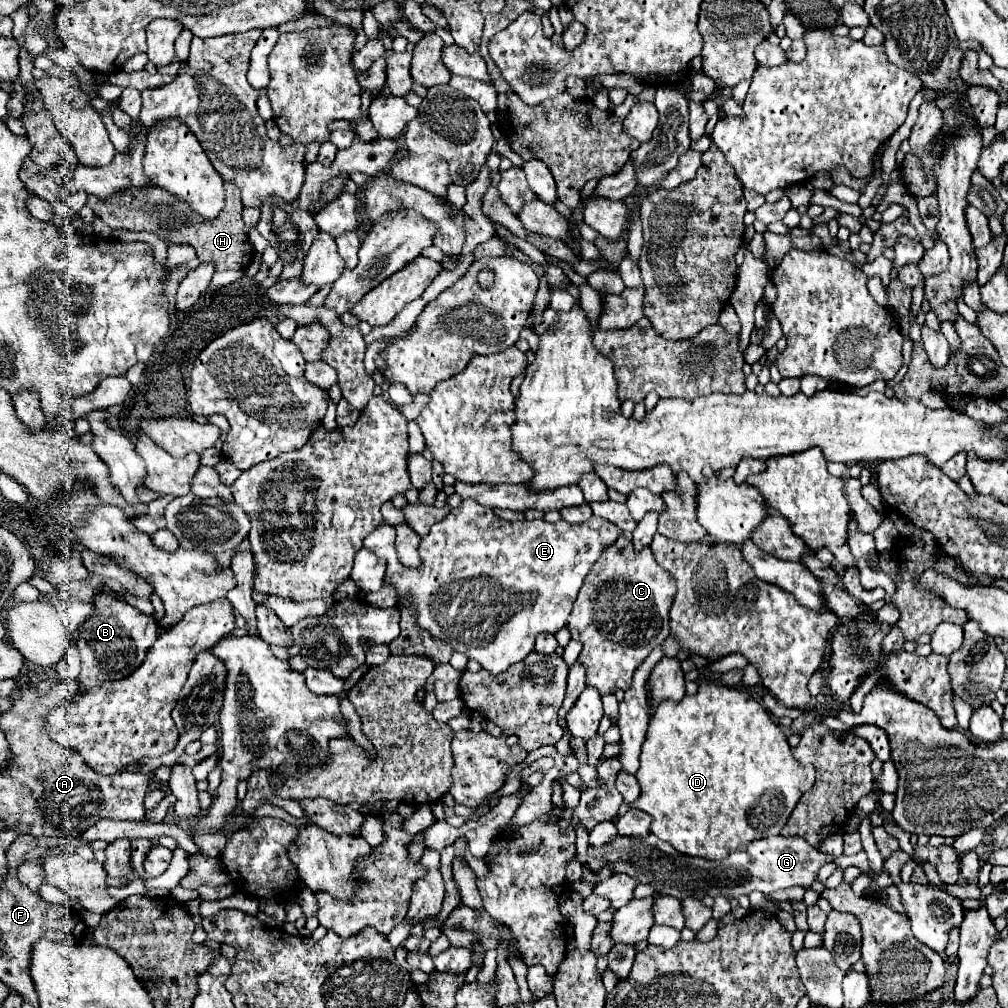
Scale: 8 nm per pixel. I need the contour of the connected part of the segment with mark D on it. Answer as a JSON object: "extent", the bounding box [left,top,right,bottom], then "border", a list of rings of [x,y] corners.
{"extent":[619,684,815,860],"border":[[[701,684],[697,694],[693,696],[685,696],[681,702],[661,702],[655,710],[655,714],[649,720],[649,730],[647,730],[647,740],[643,742],[641,748],[641,756],[639,756],[641,764],[639,770],[635,774],[635,778],[639,780],[641,786],[641,796],[633,802],[633,804],[621,804],[619,812],[625,814],[629,808],[637,808],[647,812],[653,822],[651,822],[651,832],[659,838],[659,840],[667,840],[675,850],[679,850],[681,854],[687,856],[699,856],[699,858],[707,858],[707,860],[723,860],[729,856],[729,852],[733,850],[745,850],[749,842],[757,840],[757,838],[767,838],[767,836],[777,836],[781,832],[781,828],[785,826],[787,818],[791,816],[795,804],[799,802],[799,798],[813,786],[815,782],[815,768],[813,766],[801,766],[795,758],[793,752],[787,744],[787,736],[781,732],[781,728],[771,720],[769,712],[757,702],[753,700],[753,696],[735,690],[731,686],[723,686],[723,684]]]}

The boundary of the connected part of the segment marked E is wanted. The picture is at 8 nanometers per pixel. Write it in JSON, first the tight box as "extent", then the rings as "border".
{"extent":[363,500,621,674],"border":[[[463,500],[459,508],[453,508],[447,518],[437,522],[429,536],[421,540],[419,556],[423,564],[417,570],[405,568],[397,560],[387,524],[379,526],[379,534],[369,534],[363,544],[367,550],[387,560],[385,584],[395,586],[397,606],[403,604],[403,598],[409,592],[409,608],[417,610],[417,624],[421,628],[427,628],[435,638],[451,644],[455,652],[477,660],[487,672],[501,674],[511,664],[527,658],[527,654],[533,652],[537,634],[557,632],[567,626],[567,616],[579,594],[583,578],[603,548],[615,542],[619,536],[621,530],[615,524],[595,516],[583,524],[569,524],[565,520],[555,524],[547,524],[545,520],[505,522],[499,520],[491,508],[485,508],[475,500]]]}

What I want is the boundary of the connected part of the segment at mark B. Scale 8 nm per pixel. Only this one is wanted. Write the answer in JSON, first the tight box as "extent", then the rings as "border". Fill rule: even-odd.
{"extent":[77,592,159,688],"border":[[[101,592],[93,600],[93,614],[79,630],[77,648],[81,654],[81,688],[93,688],[105,680],[121,680],[141,666],[147,650],[159,638],[159,622],[153,616],[129,606],[121,596]]]}

